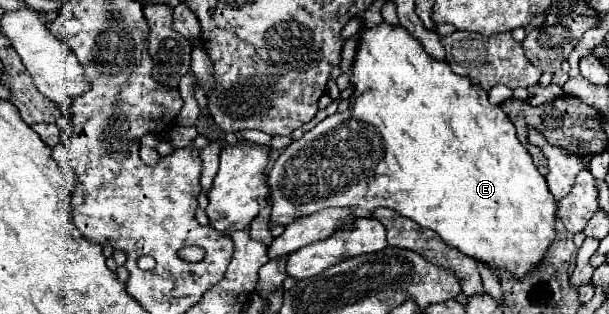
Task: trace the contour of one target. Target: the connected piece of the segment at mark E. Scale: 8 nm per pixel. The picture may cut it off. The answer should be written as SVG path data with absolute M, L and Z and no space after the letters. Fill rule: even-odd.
M383 22L371 30L363 28L359 32L359 36L361 36L361 46L359 46L355 62L353 62L351 80L355 84L355 92L351 96L349 116L353 120L365 122L365 124L325 124L321 130L323 140L309 140L309 132L305 132L305 136L301 140L293 142L291 146L285 148L285 152L277 158L273 170L267 176L269 186L273 190L273 194L271 194L271 200L273 200L271 224L287 226L297 218L311 216L311 214L321 212L325 208L353 208L355 218L375 218L373 212L383 206L383 208L391 208L391 210L399 212L405 218L411 218L421 228L429 228L429 230L437 232L439 238L447 246L457 248L459 252L463 252L463 254L467 254L467 256L471 256L483 264L489 264L495 270L503 268L507 274L515 276L517 280L523 280L523 276L527 278L531 274L531 270L535 268L535 264L539 264L545 258L545 254L547 254L547 250L555 238L557 202L549 194L545 178L535 168L531 156L527 154L527 148L519 142L519 138L515 134L515 126L511 124L507 114L501 110L501 106L493 106L487 100L487 92L483 88L475 88L475 84L463 80L463 76L455 76L451 72L451 68L447 68L447 62L437 62L431 56L427 56L427 52L419 44L419 40L411 38L411 34L405 28L401 28L401 26L395 28L395 26L389 26L387 22Z

